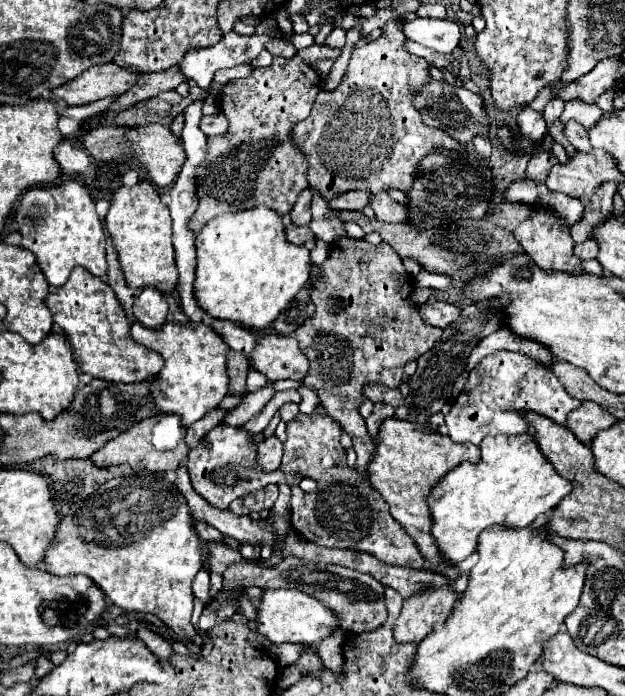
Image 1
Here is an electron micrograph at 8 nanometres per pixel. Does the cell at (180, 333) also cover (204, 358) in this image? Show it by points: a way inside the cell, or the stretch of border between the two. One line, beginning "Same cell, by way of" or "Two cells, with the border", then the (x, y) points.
Same cell, by way of (191, 348)

